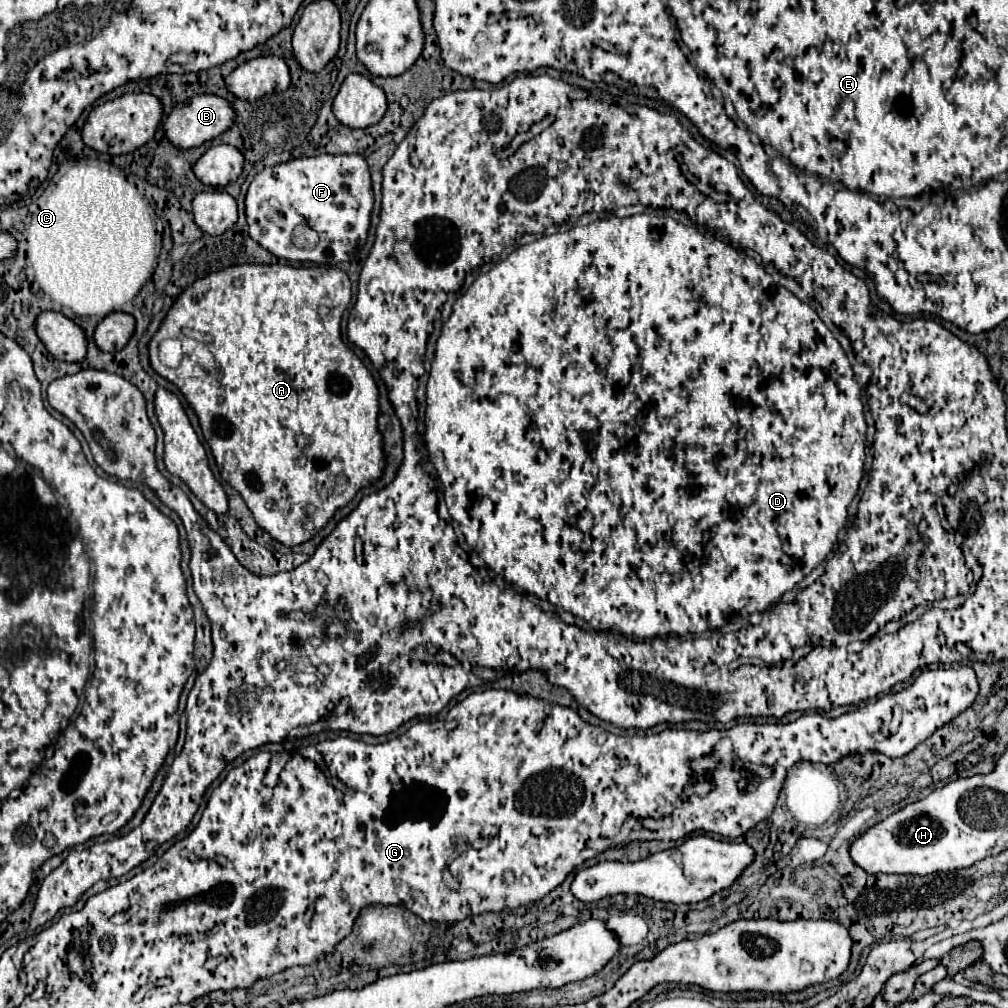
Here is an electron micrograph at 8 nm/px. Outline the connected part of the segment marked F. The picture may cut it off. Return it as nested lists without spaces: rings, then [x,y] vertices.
[[[321,154],[311,158],[297,158],[285,164],[263,168],[249,186],[245,198],[245,214],[249,224],[249,236],[265,250],[279,258],[335,264],[345,262],[357,254],[365,244],[369,232],[369,218],[373,210],[373,186],[369,166],[359,154]]]

